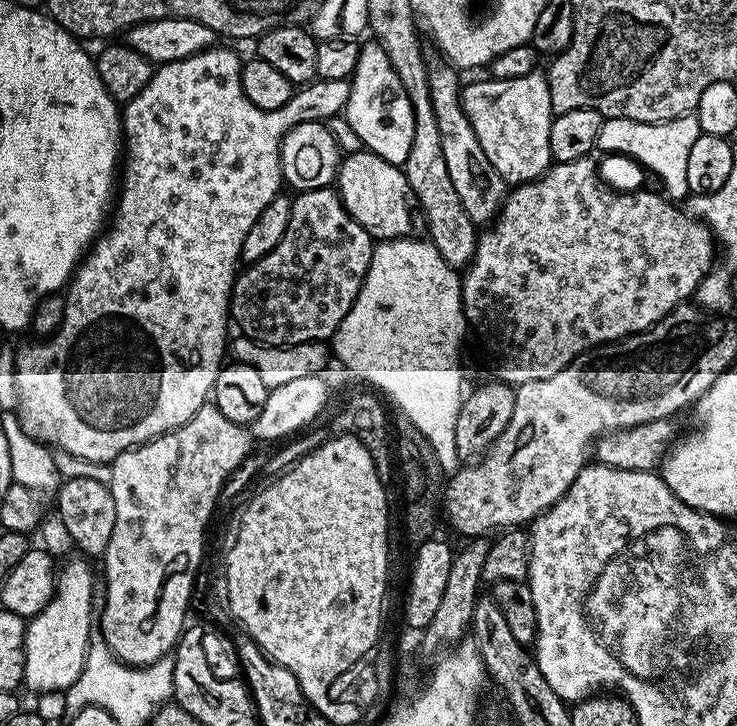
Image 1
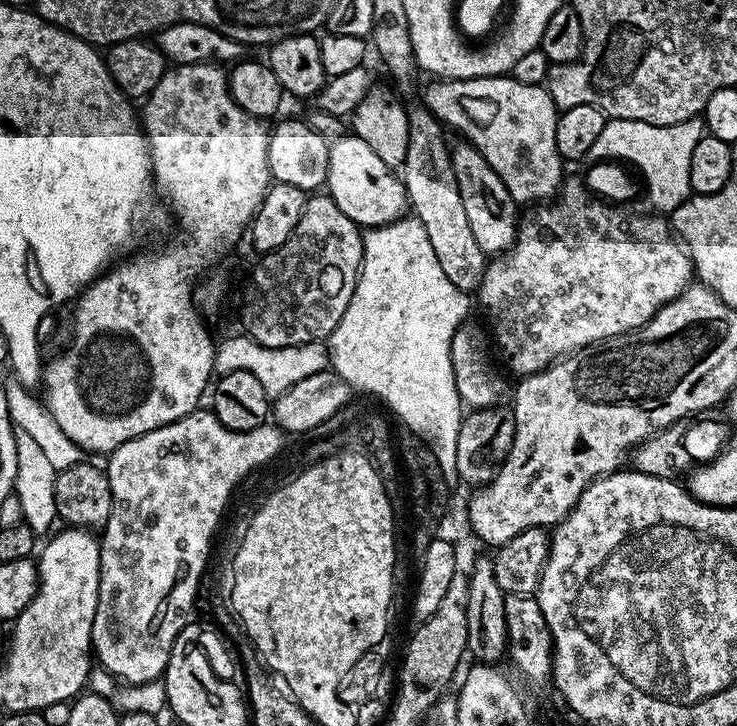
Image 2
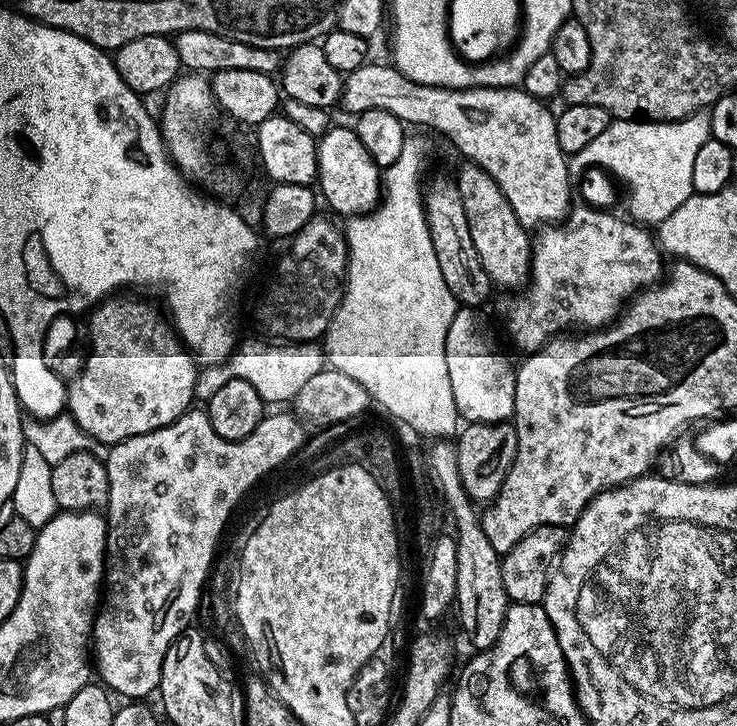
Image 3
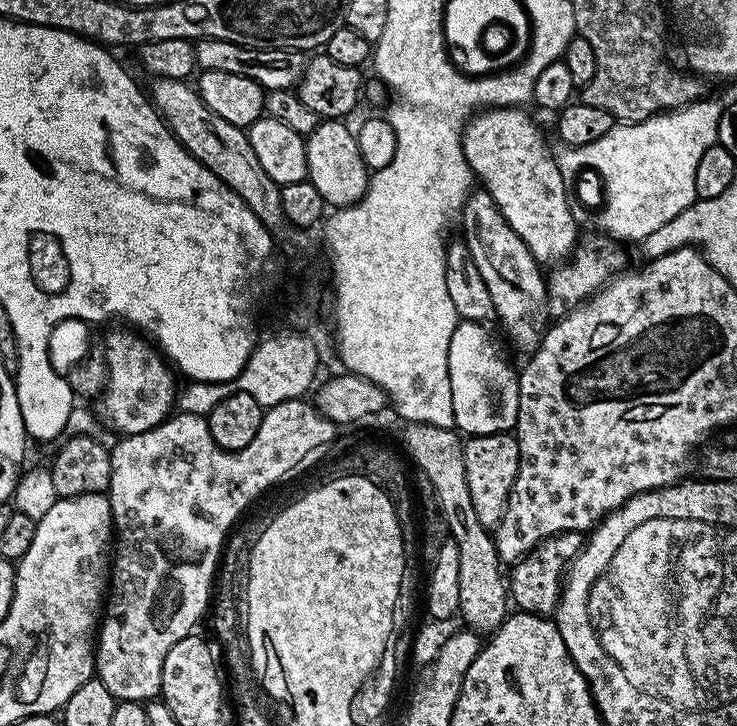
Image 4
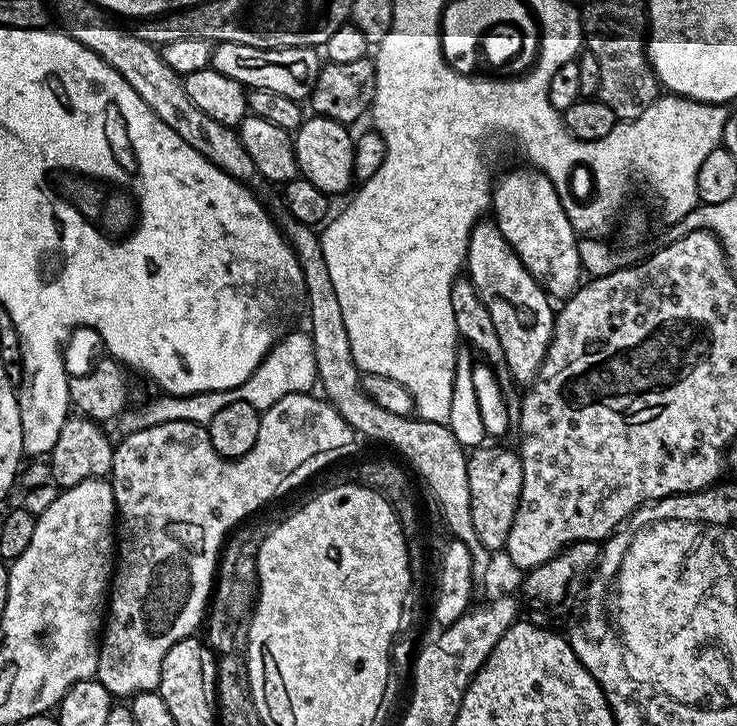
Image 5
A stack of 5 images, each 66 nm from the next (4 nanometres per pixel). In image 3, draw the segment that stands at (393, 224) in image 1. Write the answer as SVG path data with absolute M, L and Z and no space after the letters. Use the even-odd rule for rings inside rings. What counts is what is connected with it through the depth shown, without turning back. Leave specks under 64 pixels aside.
M333 126L324 136L319 137L318 150L319 195L337 212L337 217L351 218L366 216L382 199L382 168L370 158L366 146L351 127Z

